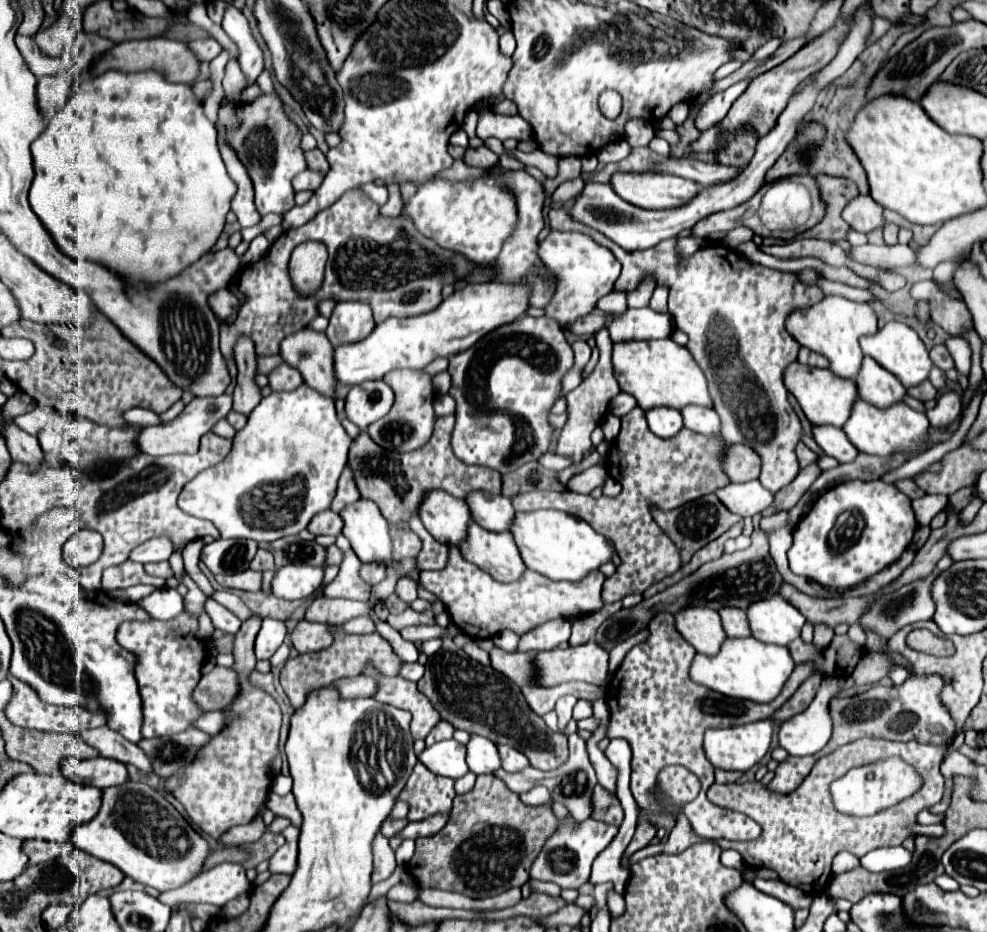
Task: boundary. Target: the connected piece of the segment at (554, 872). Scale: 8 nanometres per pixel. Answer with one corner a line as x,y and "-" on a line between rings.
587,818
585,822
579,822
577,826
561,824
557,832
559,834
549,838
549,842
543,846
541,854
533,862
531,878
541,880
541,882
555,882
561,888
579,888
589,880
593,860
597,858
599,850
603,850
603,846
607,846
613,840
613,836
617,835
618,827
601,822
601,820

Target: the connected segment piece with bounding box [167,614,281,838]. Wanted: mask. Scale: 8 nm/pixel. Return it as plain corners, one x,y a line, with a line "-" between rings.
253,614
243,622
241,630
235,636
233,668
241,674
241,678
245,678
241,700
229,706
229,714
237,714
237,722
231,722
221,734
213,736
213,742
205,746
205,754
201,754
201,758
197,758
193,766
187,766
185,770
181,770
181,774
167,778
167,788
183,804
189,818
213,838
219,838
223,832
237,824
251,822
259,806
267,800
271,786
269,764
277,756
281,710
267,692
253,688
247,680
249,672
257,664
253,644
259,628
261,616

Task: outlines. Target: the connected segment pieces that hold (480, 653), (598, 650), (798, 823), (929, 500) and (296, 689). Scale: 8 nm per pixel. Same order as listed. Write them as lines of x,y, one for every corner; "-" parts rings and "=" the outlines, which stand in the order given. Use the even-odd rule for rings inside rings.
469,640
467,644
465,644
465,648
463,648
473,660
477,660
477,662
481,662
481,664
489,664
489,654
485,654
485,650
481,650
481,648
477,648
475,646
475,642
473,640
=
595,640
565,650
553,648
537,654
537,668
541,670
541,686
557,686
571,680
581,680
595,686
607,686
609,652
=
861,738
853,744
841,746
835,752
823,756
813,766
811,774
803,780
803,784
791,792
791,794
775,794
769,792
761,782
745,782
745,784
713,784
709,788
709,800
713,804
731,808
737,812
747,814
753,818
761,828
761,838
753,842
743,842
741,846
723,846
739,850
739,854
745,860
745,866
749,868
771,868
779,874
779,880
783,880
789,886
805,888
811,892
825,890
829,876
831,876
831,860
837,852
851,852
855,856
863,856
871,852
873,848
883,846
897,846
901,844
911,832
907,830
909,824
917,822
917,814
923,808
929,808
937,804
943,796
943,776
939,772
939,764
943,760
945,748
953,740
945,742
945,746
927,746
919,742
901,742
901,744
887,744
887,740
877,738
-
891,756
903,758
907,764
911,764
917,774
923,778
923,786
907,800
901,800
899,804
877,812
869,818
857,818
857,816
845,816
833,810
833,802
829,798
829,784
837,778
841,778
847,770
853,766
865,766
877,760
885,760
=
933,494
933,496
925,496
919,500
912,501
913,512
917,523
921,526
929,526
931,518
947,508
947,496
945,494
=
377,632
365,634
365,636
337,634
337,642
333,642
333,646
329,646
329,650
321,650
317,654
299,654
297,658
287,660
287,664
281,670
281,686
291,700
291,706
297,710
297,708
301,708
301,704
305,704
307,694
311,690
325,688
333,680
339,680
339,678
361,674
365,662
373,662
383,674
389,674
389,676
397,676
397,670
401,664
401,660
395,656
391,644

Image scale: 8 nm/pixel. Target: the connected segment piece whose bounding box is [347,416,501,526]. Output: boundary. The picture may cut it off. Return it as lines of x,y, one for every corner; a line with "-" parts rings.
453,416
437,418
433,438
419,450
413,452
389,452
375,444
367,432
361,432
349,452
349,468
353,470
355,484
361,498
373,500
389,524
401,526
409,524
413,514
419,514
419,506
431,490
445,490
457,498
467,498
471,492
501,494
501,474
487,466
469,466
461,462
451,448
451,432
455,420

